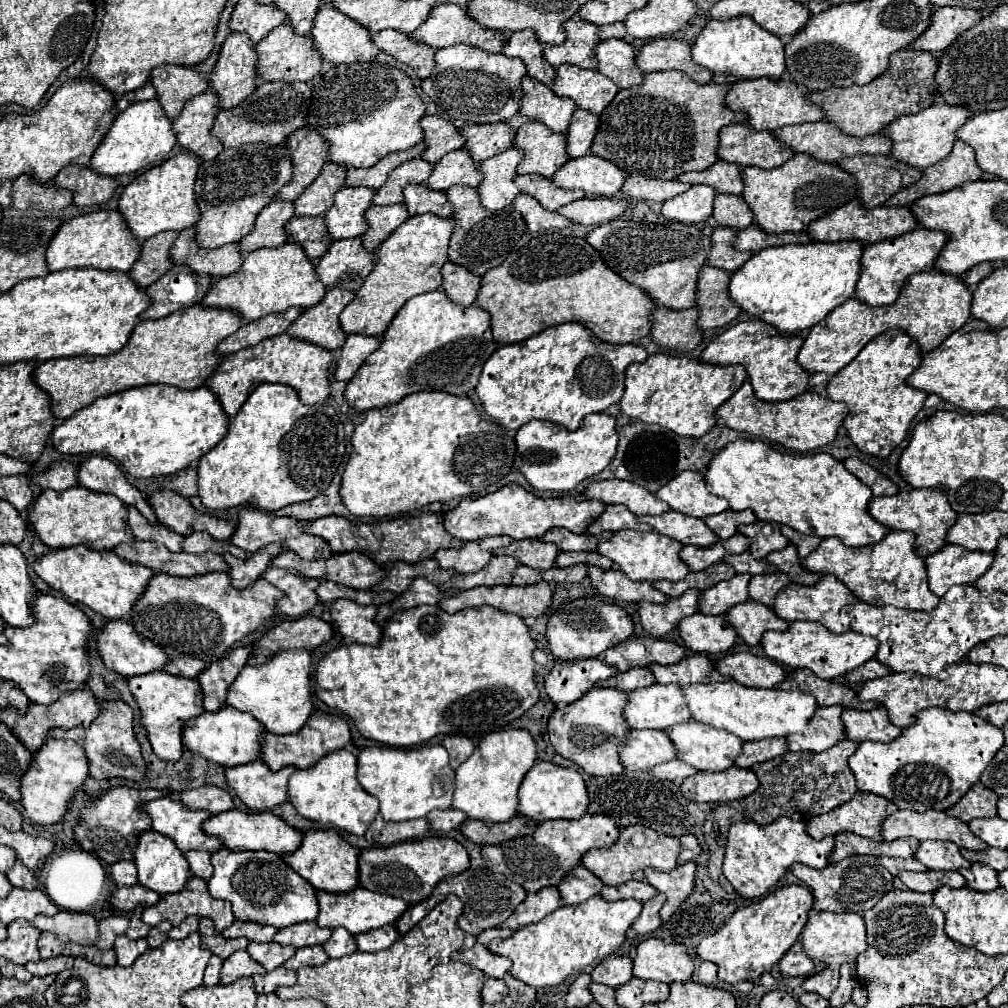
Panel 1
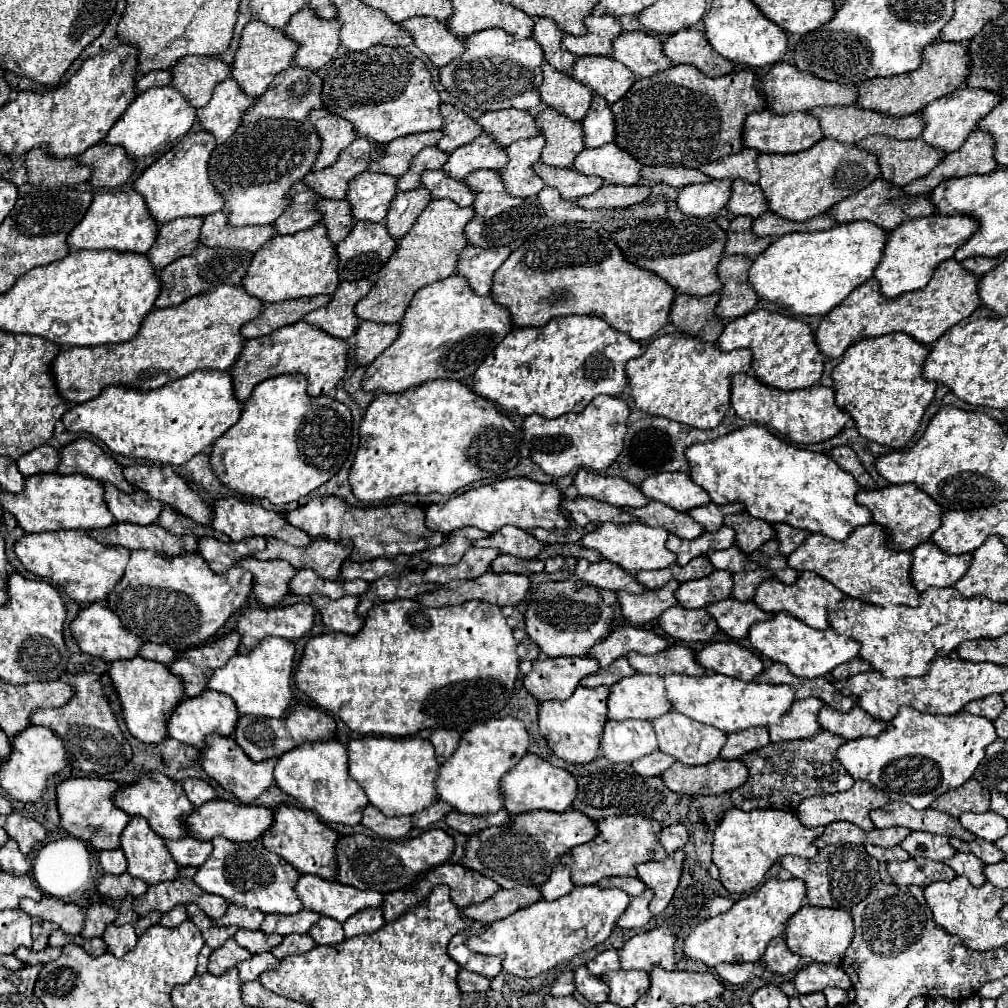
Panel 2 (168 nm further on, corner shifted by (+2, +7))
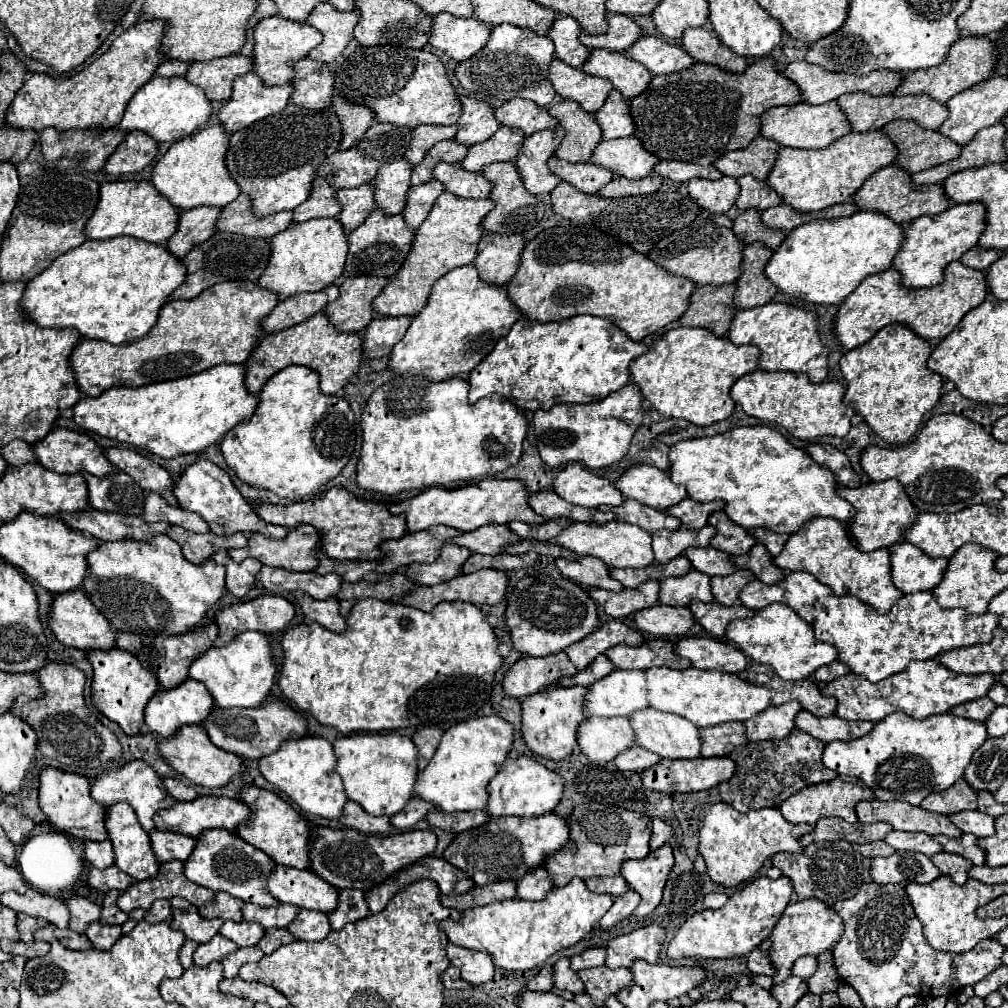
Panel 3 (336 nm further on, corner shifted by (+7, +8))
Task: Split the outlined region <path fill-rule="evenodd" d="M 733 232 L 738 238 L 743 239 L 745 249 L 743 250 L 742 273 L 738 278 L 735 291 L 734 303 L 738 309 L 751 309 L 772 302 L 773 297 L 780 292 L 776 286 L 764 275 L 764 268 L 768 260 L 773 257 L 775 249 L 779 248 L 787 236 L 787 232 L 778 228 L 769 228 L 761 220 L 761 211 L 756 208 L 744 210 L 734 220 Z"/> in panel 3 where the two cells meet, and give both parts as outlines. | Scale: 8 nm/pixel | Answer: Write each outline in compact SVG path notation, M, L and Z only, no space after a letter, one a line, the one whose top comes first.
M756 208L744 210L734 220L733 232L743 239L745 245L763 242L772 251L779 248L787 236L787 232L778 228L769 228L761 220L761 211Z
M753 242L752 244L746 245L743 250L743 261L741 265L742 273L738 278L735 291L734 303L738 309L751 309L755 306L762 306L767 302L772 302L773 297L780 292L776 286L768 280L764 275L764 268L768 264L768 260L773 257L774 251L768 248L763 242Z

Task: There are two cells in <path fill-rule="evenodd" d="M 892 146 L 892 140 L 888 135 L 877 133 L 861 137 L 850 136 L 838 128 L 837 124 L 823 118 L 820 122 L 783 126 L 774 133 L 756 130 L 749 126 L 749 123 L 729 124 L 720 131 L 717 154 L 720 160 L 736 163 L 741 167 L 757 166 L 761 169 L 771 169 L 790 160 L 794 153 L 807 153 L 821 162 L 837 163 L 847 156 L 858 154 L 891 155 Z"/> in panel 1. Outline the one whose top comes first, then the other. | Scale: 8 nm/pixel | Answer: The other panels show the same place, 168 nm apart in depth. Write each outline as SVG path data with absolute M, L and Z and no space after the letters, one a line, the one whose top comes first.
M825 118L820 120L820 122L783 126L775 130L773 134L783 143L788 144L789 148L793 148L794 153L807 153L816 158L816 160L821 160L821 162L837 163L847 158L847 156L858 154L891 155L893 146L892 140L888 135L877 133L861 137L850 136L838 128L837 124L830 123Z
M738 123L722 128L717 154L720 160L741 167L771 169L790 160L794 150L768 130L756 130L749 123Z

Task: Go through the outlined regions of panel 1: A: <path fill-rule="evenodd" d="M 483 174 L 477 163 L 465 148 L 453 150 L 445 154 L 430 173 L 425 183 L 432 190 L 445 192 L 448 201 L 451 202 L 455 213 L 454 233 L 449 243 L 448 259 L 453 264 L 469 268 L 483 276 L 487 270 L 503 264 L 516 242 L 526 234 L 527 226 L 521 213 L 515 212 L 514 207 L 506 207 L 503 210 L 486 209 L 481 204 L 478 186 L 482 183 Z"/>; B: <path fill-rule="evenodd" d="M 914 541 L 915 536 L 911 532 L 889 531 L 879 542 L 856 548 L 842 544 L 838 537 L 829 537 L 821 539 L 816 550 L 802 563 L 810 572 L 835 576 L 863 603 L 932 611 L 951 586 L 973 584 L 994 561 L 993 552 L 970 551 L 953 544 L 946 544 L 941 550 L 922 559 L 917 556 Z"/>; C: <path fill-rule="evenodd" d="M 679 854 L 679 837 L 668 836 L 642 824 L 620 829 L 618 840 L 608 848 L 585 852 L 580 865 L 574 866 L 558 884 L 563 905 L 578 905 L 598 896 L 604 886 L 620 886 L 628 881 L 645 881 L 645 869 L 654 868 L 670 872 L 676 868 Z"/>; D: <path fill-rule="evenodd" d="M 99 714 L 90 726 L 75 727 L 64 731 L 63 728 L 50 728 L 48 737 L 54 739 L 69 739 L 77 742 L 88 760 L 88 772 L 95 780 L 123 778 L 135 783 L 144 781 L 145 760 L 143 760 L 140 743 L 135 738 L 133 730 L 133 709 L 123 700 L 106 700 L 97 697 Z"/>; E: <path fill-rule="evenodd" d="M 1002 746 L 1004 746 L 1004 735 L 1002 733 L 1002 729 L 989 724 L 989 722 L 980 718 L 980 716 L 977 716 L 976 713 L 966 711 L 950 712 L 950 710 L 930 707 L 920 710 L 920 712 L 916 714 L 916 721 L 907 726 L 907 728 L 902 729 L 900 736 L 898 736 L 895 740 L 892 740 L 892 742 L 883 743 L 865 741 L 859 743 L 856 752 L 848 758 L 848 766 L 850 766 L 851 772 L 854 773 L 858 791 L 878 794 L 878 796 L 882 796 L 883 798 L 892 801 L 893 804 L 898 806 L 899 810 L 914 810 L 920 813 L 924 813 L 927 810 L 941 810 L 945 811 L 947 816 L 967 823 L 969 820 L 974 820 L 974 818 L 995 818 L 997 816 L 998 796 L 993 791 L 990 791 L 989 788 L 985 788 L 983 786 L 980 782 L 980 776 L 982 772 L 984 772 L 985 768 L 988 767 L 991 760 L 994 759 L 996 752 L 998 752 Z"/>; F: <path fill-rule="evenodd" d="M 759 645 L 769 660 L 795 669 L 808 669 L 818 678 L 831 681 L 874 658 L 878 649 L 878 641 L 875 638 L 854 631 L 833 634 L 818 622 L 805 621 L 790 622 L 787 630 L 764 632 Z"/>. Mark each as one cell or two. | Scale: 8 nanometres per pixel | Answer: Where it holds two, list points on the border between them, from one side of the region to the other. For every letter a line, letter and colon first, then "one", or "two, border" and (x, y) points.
A: two, border (477, 187), (457, 184), (444, 191)
B: two, border (924, 559), (927, 587), (939, 597)
C: two, border (580, 865), (583, 865), (605, 885)
D: one
E: two, border (979, 781), (974, 783), (964, 795), (945, 811)
F: one

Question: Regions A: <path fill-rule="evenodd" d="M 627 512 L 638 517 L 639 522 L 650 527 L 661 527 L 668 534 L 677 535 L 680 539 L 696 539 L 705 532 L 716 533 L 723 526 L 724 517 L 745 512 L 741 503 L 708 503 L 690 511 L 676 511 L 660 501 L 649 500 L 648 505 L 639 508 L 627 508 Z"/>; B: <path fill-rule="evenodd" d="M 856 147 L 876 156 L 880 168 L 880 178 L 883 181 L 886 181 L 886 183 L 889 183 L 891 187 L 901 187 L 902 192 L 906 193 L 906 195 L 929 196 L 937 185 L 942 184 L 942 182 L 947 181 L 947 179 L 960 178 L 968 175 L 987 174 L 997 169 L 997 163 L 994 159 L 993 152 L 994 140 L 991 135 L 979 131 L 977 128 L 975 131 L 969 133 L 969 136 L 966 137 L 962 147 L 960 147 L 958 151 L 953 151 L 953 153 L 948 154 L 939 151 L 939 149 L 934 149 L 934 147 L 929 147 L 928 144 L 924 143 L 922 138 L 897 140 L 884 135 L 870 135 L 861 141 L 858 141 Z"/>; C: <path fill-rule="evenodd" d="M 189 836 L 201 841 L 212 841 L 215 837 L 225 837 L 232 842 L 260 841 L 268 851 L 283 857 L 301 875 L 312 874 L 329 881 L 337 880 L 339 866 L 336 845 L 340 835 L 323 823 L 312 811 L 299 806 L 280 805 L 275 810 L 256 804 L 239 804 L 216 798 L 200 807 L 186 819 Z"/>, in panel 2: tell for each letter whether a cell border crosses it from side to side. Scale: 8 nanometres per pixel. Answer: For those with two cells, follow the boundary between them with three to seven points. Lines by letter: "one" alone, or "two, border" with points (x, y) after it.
A: two, border (687, 511), (688, 515), (699, 523), (705, 531)
B: two, border (945, 154), (924, 176), (915, 178), (902, 188)
C: two, border (273, 810), (273, 823), (262, 835), (261, 842)

